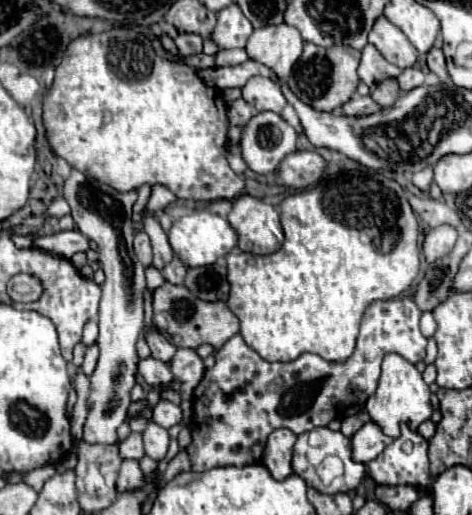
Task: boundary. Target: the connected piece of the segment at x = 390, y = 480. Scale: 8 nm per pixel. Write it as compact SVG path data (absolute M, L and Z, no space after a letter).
M401 423L401 435L389 447L385 447L385 451L377 459L373 459L367 465L369 475L379 485L411 485L411 487L417 487L419 491L427 493L435 483L435 479L429 475L427 449L429 449L427 441L417 431L411 431L407 427L407 423Z

